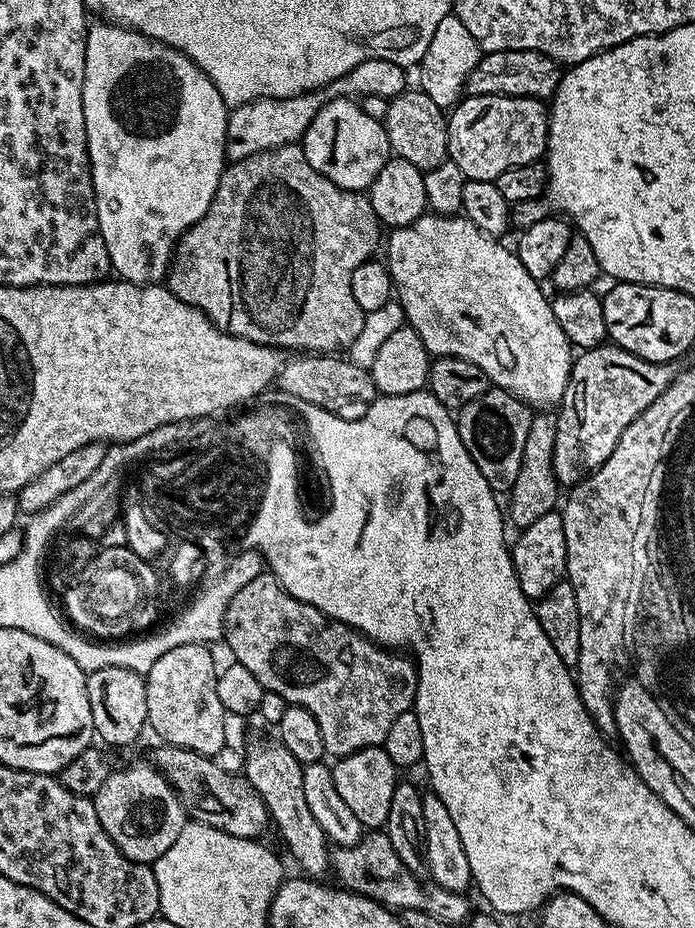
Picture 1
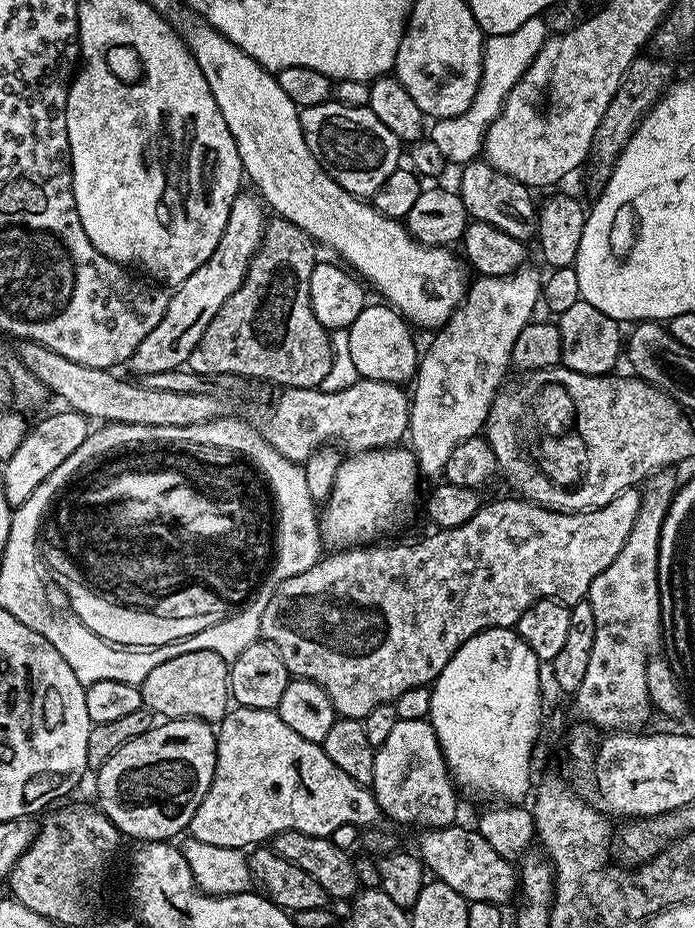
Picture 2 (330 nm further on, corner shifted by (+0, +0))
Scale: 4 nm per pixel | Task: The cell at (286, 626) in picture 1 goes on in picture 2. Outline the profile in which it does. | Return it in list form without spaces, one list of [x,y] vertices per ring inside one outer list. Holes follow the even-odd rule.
[[[639,487],[627,488],[622,490],[622,494],[618,494],[618,498],[614,498],[606,506],[592,509],[591,512],[555,512],[519,498],[496,500],[493,504],[485,503],[481,506],[468,522],[457,528],[433,531],[433,536],[428,536],[417,544],[388,544],[385,548],[353,546],[328,554],[332,556],[325,555],[314,566],[310,566],[310,570],[302,570],[302,574],[294,574],[294,578],[286,578],[275,585],[276,593],[273,591],[269,595],[266,610],[262,610],[260,635],[274,646],[274,650],[278,650],[278,658],[282,658],[289,677],[309,680],[326,690],[326,698],[330,698],[337,717],[364,720],[375,707],[393,703],[399,696],[406,694],[406,690],[428,688],[438,678],[438,674],[442,674],[446,662],[450,662],[457,650],[479,632],[485,632],[488,628],[515,629],[518,618],[522,618],[528,607],[537,604],[539,600],[553,599],[571,606],[585,599],[590,590],[590,582],[594,582],[594,578],[598,578],[598,574],[602,574],[602,570],[606,570],[606,566],[610,566],[610,562],[618,558],[626,538],[630,538],[634,518],[638,518],[641,495]]]

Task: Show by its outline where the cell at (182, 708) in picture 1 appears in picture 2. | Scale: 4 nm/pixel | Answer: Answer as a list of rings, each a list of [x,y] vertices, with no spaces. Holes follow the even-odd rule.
[[[193,650],[190,654],[170,658],[170,662],[154,666],[146,682],[139,685],[143,707],[164,720],[194,718],[219,722],[230,711],[229,671],[230,664],[214,654],[214,650]]]

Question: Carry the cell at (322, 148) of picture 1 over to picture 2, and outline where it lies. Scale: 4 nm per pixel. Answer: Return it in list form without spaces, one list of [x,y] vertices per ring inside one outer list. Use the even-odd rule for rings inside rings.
[[[329,102],[300,109],[300,125],[310,146],[310,154],[350,194],[361,198],[371,198],[390,178],[395,168],[401,167],[400,148],[402,141],[390,134],[386,126],[372,113],[371,108],[355,108],[339,102]]]

